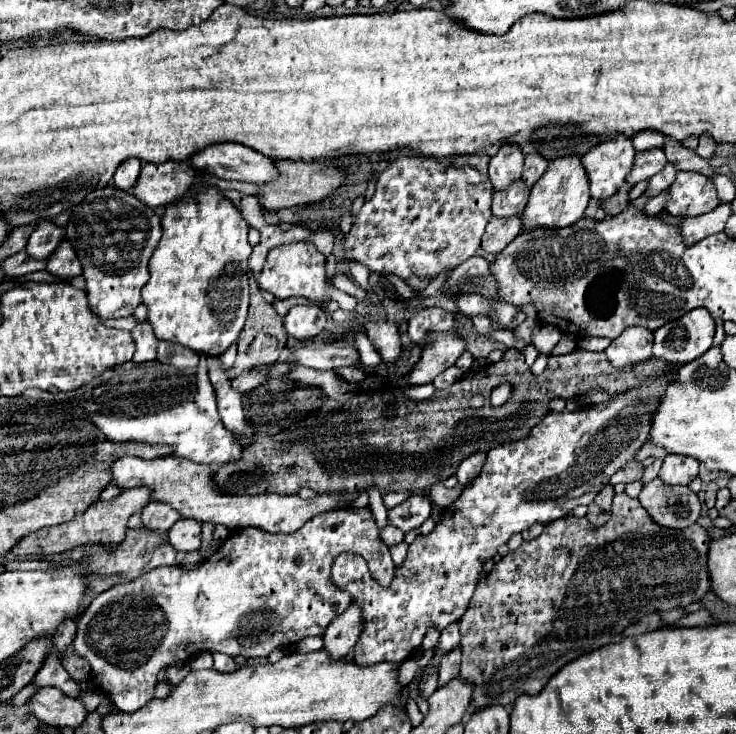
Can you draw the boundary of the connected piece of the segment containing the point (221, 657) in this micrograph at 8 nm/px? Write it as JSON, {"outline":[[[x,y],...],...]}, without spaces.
{"outline":[[[215,654],[215,670],[219,670],[219,672],[233,672],[237,666],[235,666],[235,662],[233,662],[233,658],[231,656],[227,656],[227,654]]]}

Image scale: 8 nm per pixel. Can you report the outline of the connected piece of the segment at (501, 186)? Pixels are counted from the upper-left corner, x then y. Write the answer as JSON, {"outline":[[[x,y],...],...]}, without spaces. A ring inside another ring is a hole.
{"outline":[[[501,146],[501,150],[491,156],[489,160],[489,178],[493,184],[493,190],[505,190],[511,182],[521,178],[521,168],[523,168],[523,154],[519,146]]]}

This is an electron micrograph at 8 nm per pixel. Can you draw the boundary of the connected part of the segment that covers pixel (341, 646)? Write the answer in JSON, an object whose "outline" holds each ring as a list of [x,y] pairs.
{"outline":[[[351,604],[343,614],[333,618],[333,622],[329,624],[327,632],[323,634],[323,638],[325,638],[323,648],[333,658],[347,656],[353,650],[353,646],[357,644],[363,624],[365,624],[365,616],[361,614],[361,608],[357,604]]]}

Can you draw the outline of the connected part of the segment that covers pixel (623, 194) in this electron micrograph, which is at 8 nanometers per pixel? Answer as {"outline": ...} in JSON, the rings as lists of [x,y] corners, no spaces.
{"outline":[[[625,184],[625,186],[621,186],[621,190],[613,198],[601,202],[605,214],[621,214],[627,208],[627,194],[629,194],[629,190],[631,188]]]}

